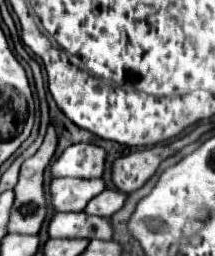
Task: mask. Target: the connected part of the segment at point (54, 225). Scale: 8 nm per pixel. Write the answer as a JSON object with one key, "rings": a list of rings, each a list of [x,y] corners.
{"rings":[[[56,213],[48,223],[52,239],[110,239],[110,223],[104,217],[86,213]]]}

